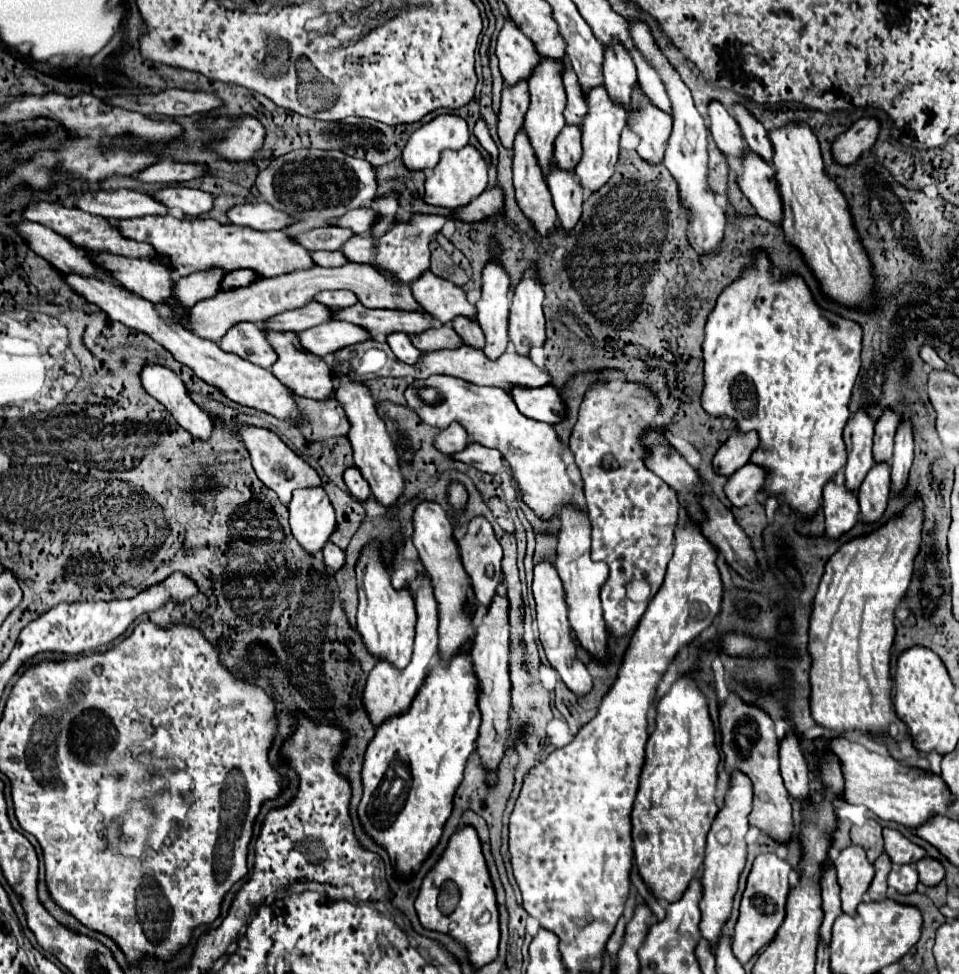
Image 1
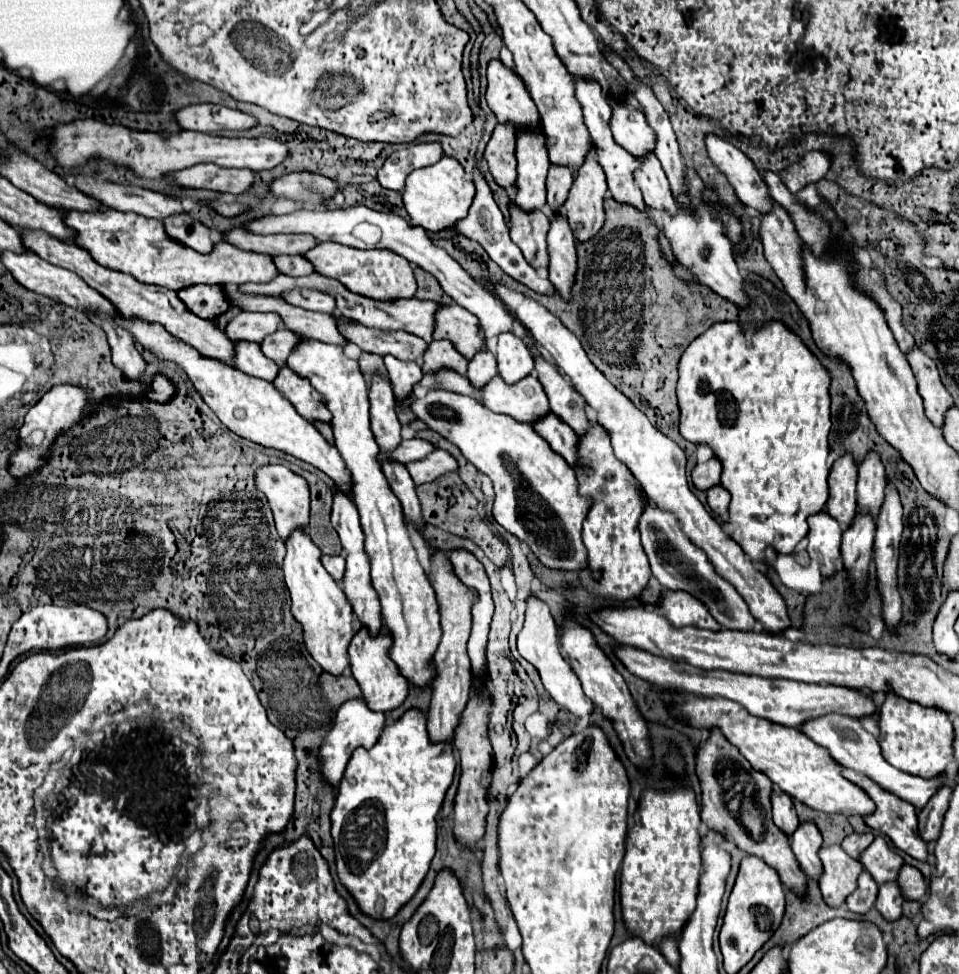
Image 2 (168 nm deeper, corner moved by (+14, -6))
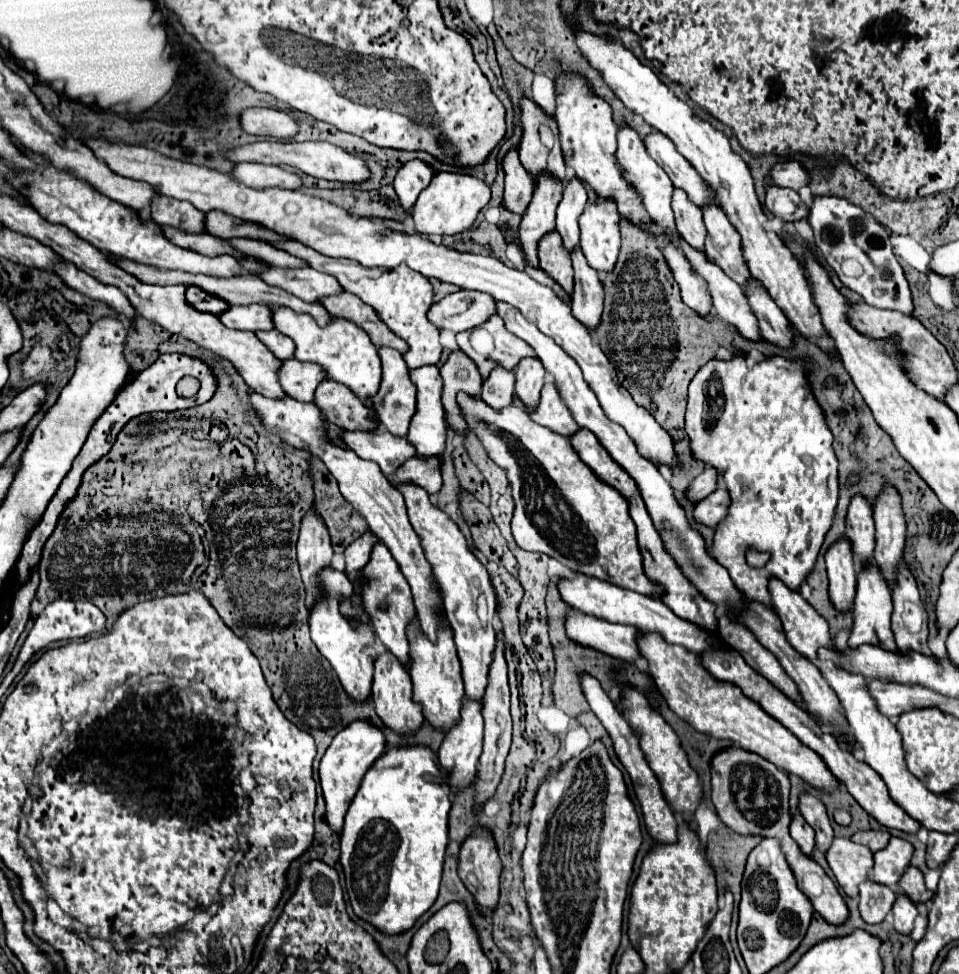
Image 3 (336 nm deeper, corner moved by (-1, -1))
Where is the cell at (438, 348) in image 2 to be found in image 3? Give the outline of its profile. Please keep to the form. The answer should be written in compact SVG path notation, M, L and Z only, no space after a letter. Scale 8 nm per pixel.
M460 350L450 354L448 362L440 368L440 374L444 380L442 402L444 402L444 410L446 410L446 420L458 436L466 436L468 424L460 412L460 406L456 402L456 394L466 392L468 396L478 398L480 390L482 390L482 378L476 370L476 364Z

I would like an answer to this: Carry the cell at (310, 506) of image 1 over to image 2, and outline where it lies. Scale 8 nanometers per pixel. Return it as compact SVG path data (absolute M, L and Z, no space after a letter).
M299 527L297 531L291 531L291 535L285 541L285 547L287 547L287 555L283 561L285 583L293 601L291 611L303 627L305 645L313 655L313 659L321 667L325 667L325 671L333 675L341 675L349 667L347 647L351 643L351 637L355 635L355 629L351 625L353 609L343 589L327 575L325 567L321 565L321 551L305 529Z

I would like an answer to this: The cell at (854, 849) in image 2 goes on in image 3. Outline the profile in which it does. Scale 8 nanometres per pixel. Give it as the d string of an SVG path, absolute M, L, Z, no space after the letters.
M868 830L868 832L856 832L850 836L852 842L858 842L858 844L864 844L868 846L872 852L878 852L880 848L884 848L890 840L890 834L888 832L876 832L876 830Z

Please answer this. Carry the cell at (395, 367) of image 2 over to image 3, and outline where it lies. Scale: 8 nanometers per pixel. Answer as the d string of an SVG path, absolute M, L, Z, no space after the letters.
M422 366L420 370L410 370L410 378L418 388L418 410L410 422L410 430L406 440L416 448L418 458L438 458L442 462L442 454L446 450L446 422L442 408L442 378L436 366Z

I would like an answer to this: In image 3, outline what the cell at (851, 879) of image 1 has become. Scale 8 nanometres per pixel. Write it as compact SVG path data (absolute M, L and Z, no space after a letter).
M834 838L832 846L826 850L826 860L840 888L850 898L858 898L858 886L868 878L868 872L874 866L870 848L856 844L850 838Z

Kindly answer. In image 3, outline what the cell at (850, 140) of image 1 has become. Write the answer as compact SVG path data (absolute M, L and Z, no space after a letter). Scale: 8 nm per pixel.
M790 160L790 162L778 162L772 166L772 170L768 172L768 178L772 180L772 186L782 186L782 188L792 188L792 190L800 190L802 186L808 184L808 174L802 168L800 162Z

